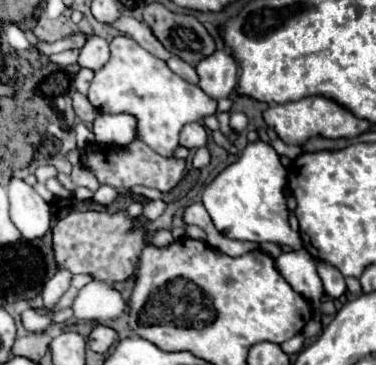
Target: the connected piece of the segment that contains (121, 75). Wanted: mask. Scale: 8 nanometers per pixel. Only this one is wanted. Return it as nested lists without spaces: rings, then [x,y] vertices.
[[[115,37],[111,41],[111,59],[109,63],[95,71],[95,79],[91,81],[89,87],[89,101],[93,107],[101,109],[103,113],[133,113],[139,121],[139,129],[141,129],[141,139],[159,155],[163,157],[173,157],[173,153],[179,147],[179,133],[183,129],[185,123],[191,121],[201,121],[205,115],[211,115],[217,111],[217,99],[209,97],[201,87],[191,85],[187,81],[183,81],[177,73],[173,73],[165,61],[153,57],[149,51],[145,51],[139,43],[135,43],[131,37]]]

